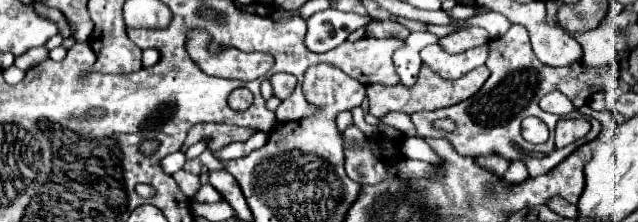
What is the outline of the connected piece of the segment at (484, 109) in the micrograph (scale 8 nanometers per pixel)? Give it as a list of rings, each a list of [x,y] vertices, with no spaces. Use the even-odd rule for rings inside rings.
[[[512,26],[504,36],[494,38],[494,40],[488,42],[488,60],[486,60],[486,66],[490,68],[492,74],[490,74],[490,78],[484,82],[484,86],[474,94],[474,100],[468,98],[468,100],[464,100],[464,102],[460,102],[460,104],[454,104],[454,106],[448,106],[448,108],[442,108],[442,110],[414,112],[414,114],[410,116],[412,122],[414,122],[414,126],[416,126],[416,130],[418,130],[418,136],[420,136],[420,138],[446,138],[446,140],[454,146],[454,150],[456,150],[458,154],[470,156],[470,158],[480,158],[480,156],[496,154],[496,156],[502,156],[502,158],[508,160],[508,162],[522,160],[522,162],[526,164],[530,176],[542,176],[542,174],[548,174],[552,168],[556,168],[556,166],[558,166],[566,156],[570,156],[578,146],[582,146],[582,144],[594,140],[594,138],[600,134],[602,124],[600,124],[598,120],[592,120],[590,116],[584,116],[584,114],[580,112],[580,108],[588,102],[588,98],[590,98],[594,92],[604,90],[604,88],[610,88],[610,86],[616,82],[616,78],[618,78],[618,72],[616,72],[616,70],[608,70],[608,68],[602,68],[602,70],[588,70],[588,68],[584,68],[580,62],[570,64],[570,66],[566,66],[566,68],[552,68],[552,66],[546,66],[546,64],[542,64],[542,62],[532,54],[528,30],[526,30],[524,26]],[[552,90],[560,90],[562,94],[566,94],[566,96],[572,100],[574,112],[570,114],[570,118],[582,118],[582,116],[584,116],[584,118],[588,118],[588,120],[592,122],[592,130],[586,134],[586,138],[580,138],[580,140],[576,140],[574,144],[570,144],[570,146],[566,146],[566,148],[556,148],[556,144],[554,144],[554,126],[556,126],[556,122],[558,122],[558,116],[556,116],[556,114],[542,112],[540,106],[538,106],[540,98],[546,96],[546,94],[552,92]],[[526,116],[538,116],[540,120],[544,120],[544,122],[548,124],[548,128],[550,128],[550,138],[548,138],[546,144],[534,144],[534,146],[532,146],[530,142],[526,142],[526,140],[522,138],[522,128],[520,128],[520,124],[522,124],[522,120],[524,120]],[[436,118],[452,118],[452,120],[458,124],[456,132],[444,134],[444,132],[434,130],[434,128],[432,128],[432,120],[436,120]],[[512,142],[518,144],[518,146],[522,146],[522,148],[526,148],[526,150],[538,150],[538,152],[544,154],[544,158],[538,158],[538,160],[536,160],[536,158],[528,158],[528,156],[524,156],[522,152],[514,150],[514,148],[512,148]]]

